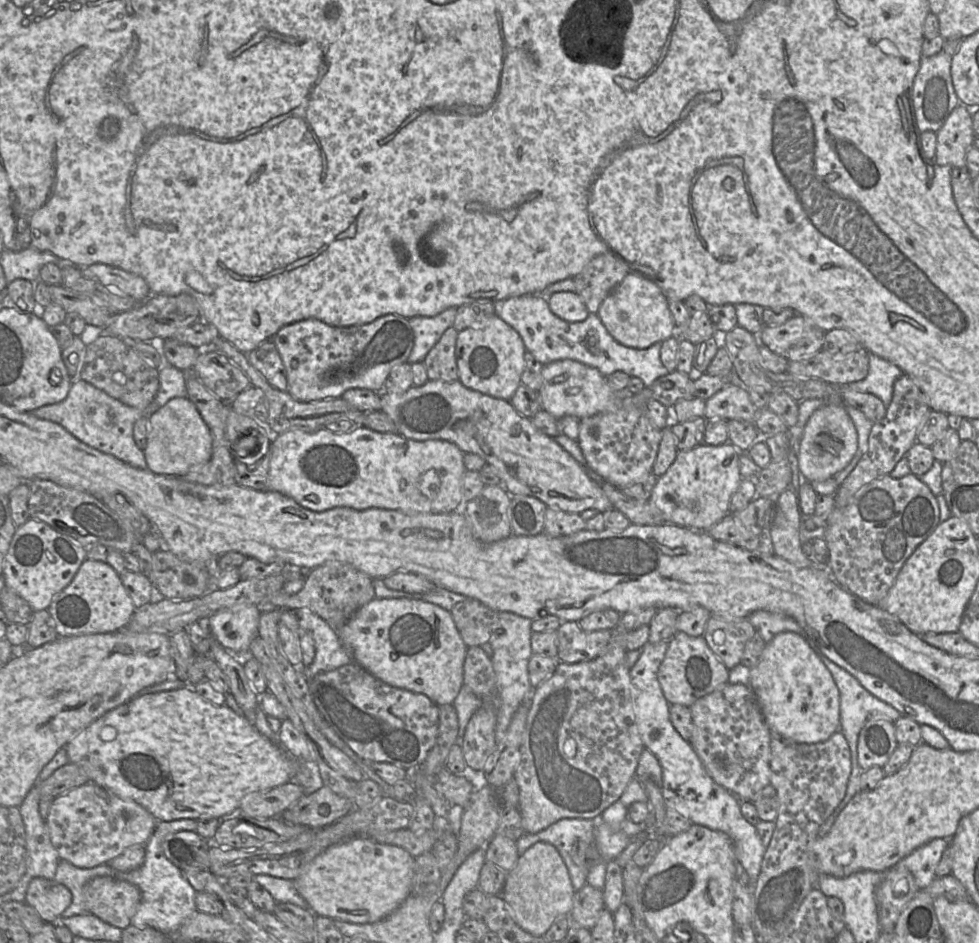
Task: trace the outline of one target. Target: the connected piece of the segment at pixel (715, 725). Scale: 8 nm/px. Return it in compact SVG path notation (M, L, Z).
M726 683L690 707L693 733L689 743L711 778L740 801L753 801L770 784L772 732L749 685Z

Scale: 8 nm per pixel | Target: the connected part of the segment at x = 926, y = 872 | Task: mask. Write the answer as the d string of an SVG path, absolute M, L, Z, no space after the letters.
M933 839L914 850L890 869L910 872L919 890L925 889L937 878L936 867L949 845L949 839Z

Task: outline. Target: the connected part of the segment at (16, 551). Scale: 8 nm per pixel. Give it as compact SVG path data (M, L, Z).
M30 518L16 528L6 553L3 568L5 587L15 591L35 612L48 609L54 597L69 585L86 559L86 548L82 547L73 537L56 531L43 521Z

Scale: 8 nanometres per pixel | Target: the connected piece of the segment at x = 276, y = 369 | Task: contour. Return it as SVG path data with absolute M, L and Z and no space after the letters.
M272 340L261 343L247 354L248 361L262 377L276 389L287 392L286 370L281 356Z

